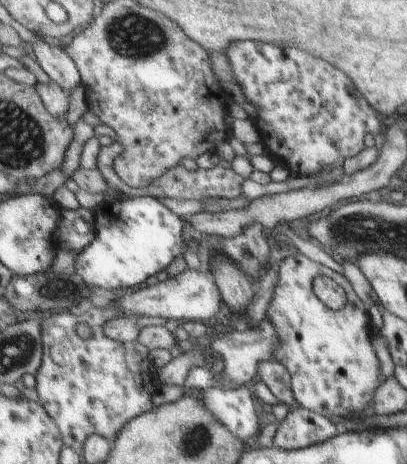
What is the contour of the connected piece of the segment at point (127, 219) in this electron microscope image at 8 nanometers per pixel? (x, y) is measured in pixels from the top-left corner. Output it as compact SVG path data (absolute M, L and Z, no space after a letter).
M158 197L128 198L115 204L102 203L96 207L97 237L76 260L76 270L89 285L108 290L136 288L148 278L168 268L176 256L186 252L183 217L168 208Z

